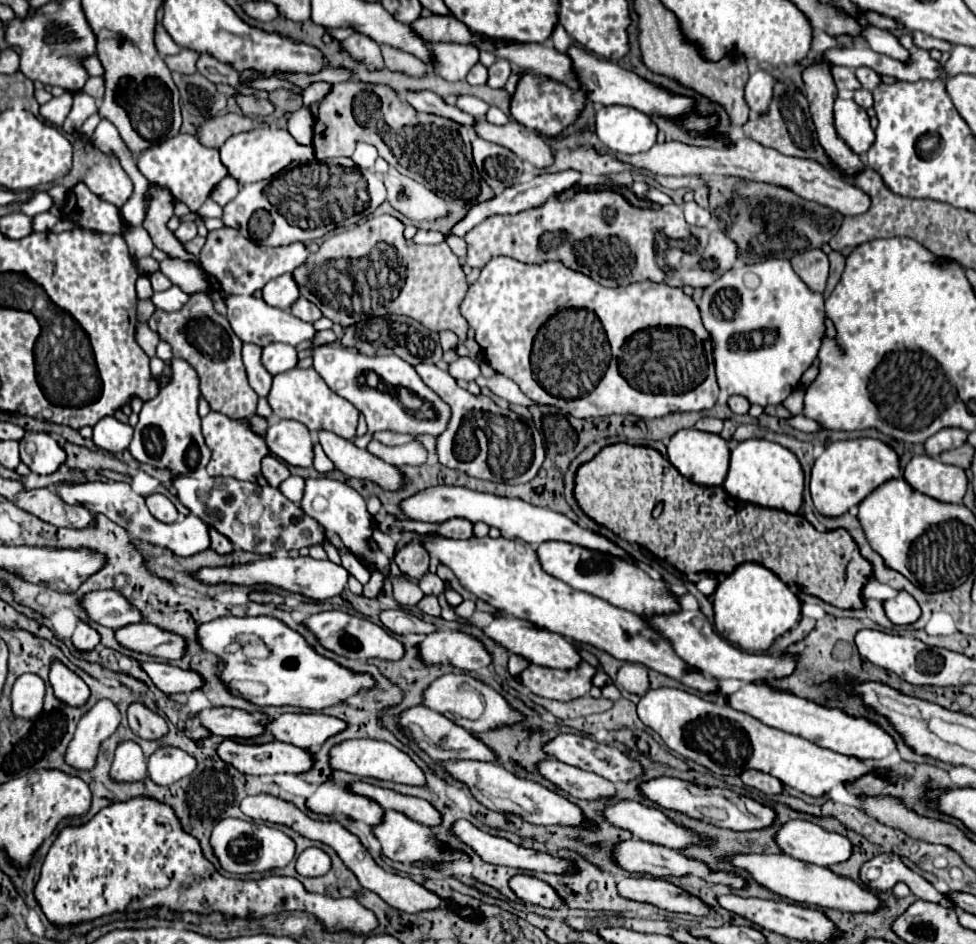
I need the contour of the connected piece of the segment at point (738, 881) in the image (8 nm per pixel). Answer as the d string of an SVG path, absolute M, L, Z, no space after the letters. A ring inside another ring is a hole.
M629 839L629 841L619 841L613 845L613 851L611 851L611 859L625 871L629 873L647 873L647 875L653 875L653 877L669 877L669 875L695 875L695 877L701 877L705 881L711 881L711 883L721 883L721 885L731 885L735 889L743 887L745 881L741 877L735 877L731 873L725 873L725 871L717 871L717 873L711 873L705 863L699 863L699 861L693 861L693 859L687 859L683 857L679 851L675 849L667 849L667 847L661 847L661 845L653 845L653 843L647 843L647 841L639 841L639 839Z

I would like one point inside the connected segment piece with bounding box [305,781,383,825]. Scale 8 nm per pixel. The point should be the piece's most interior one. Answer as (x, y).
(330, 799)

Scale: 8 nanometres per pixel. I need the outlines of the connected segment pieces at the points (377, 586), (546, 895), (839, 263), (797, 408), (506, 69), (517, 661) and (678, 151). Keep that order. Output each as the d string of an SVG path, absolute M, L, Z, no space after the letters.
M373 569L371 573L373 573L373 575L371 575L369 583L363 587L363 597L375 597L375 595L379 595L381 589L383 589L383 575L379 573L379 569Z
M515 875L509 879L509 889L525 903L541 905L541 907L561 907L563 899L545 883L531 875Z
M831 251L829 253L829 265L831 265L831 273L829 273L829 279L827 279L827 289L823 291L823 297L826 299L831 295L831 291L833 291L833 287L839 283L839 279L841 279L841 273L843 273L843 269L845 269L845 257L841 255L841 253L837 253L837 251Z
M797 387L797 389L793 389L791 391L791 395L781 403L789 413L793 413L793 415L799 415L801 413L801 409L803 409L803 387Z
M497 59L497 61L489 67L489 81L487 81L487 85L493 87L493 89L505 87L509 75L511 75L511 63L509 63L509 61L503 61L503 59Z
M509 655L509 665L507 665L507 669L509 669L511 677L517 677L527 665L529 665L527 659L523 659L523 657L519 657L519 655Z
M747 137L731 141L729 145L717 145L717 147L695 147L681 141L665 141L665 143L655 143L645 153L617 155L617 159L637 169L647 169L649 173L655 173L655 175L703 175L703 177L731 175L731 177L743 177L749 181L765 181L771 185L791 189L795 195L803 199L827 205L839 211L841 215L861 215L869 209L869 197L861 189L839 179L835 171L811 159L797 159L797 157L781 155L779 151L763 147Z

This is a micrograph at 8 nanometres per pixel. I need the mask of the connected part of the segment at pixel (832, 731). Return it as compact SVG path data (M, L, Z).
M747 683L743 689L727 695L727 697L729 697L729 705L733 709L749 713L769 727L775 727L779 731L803 737L803 739L807 739L819 747L831 749L831 751L841 753L841 755L855 755L855 757L865 759L865 761L879 761L879 759L883 759L895 751L895 741L881 727L869 723L867 719L849 717L841 709L821 707L821 705L815 705L813 701L795 697L791 693L775 691L767 685Z

